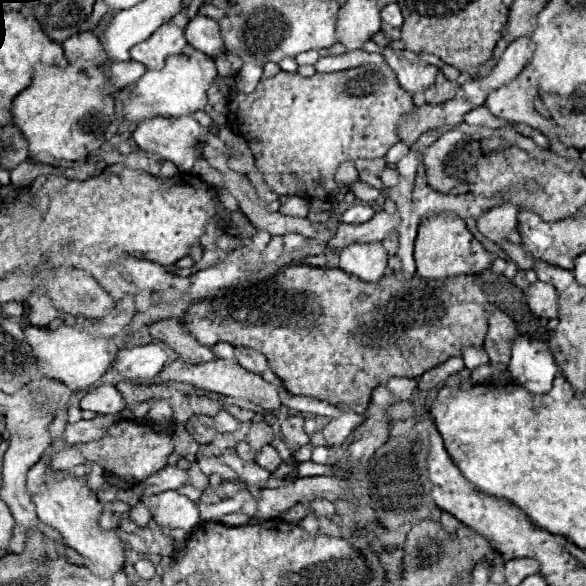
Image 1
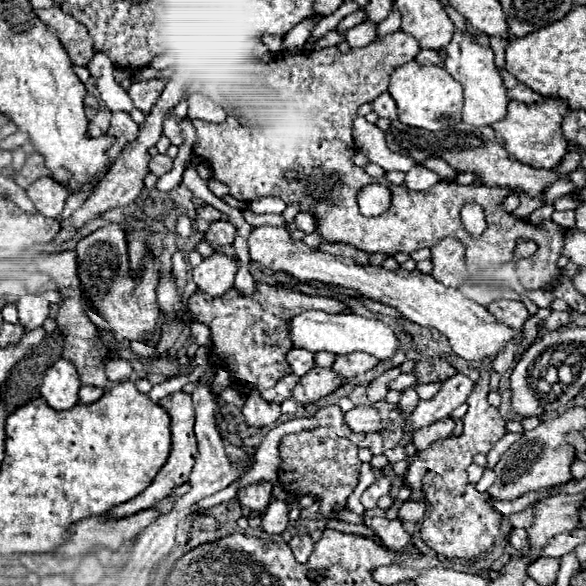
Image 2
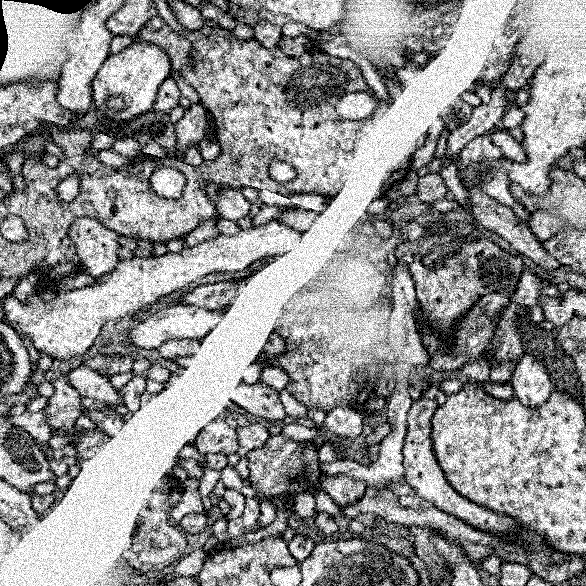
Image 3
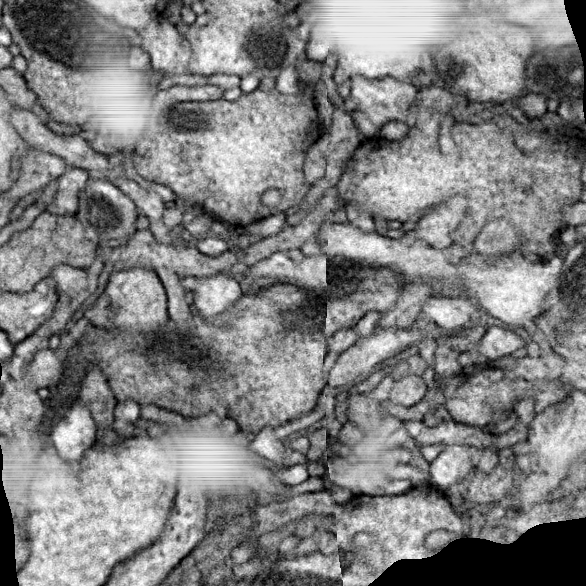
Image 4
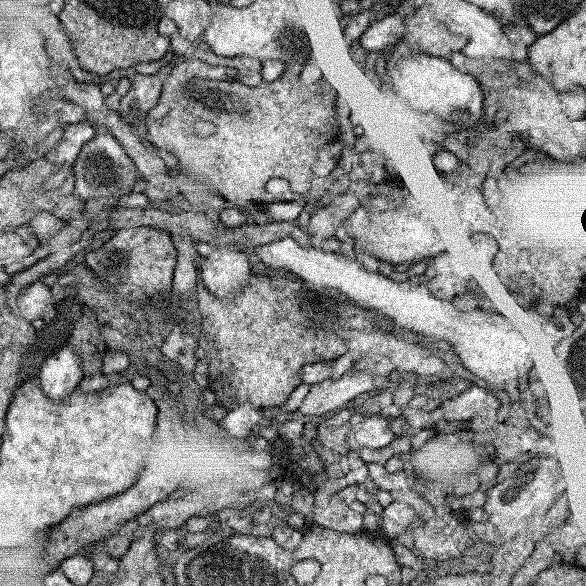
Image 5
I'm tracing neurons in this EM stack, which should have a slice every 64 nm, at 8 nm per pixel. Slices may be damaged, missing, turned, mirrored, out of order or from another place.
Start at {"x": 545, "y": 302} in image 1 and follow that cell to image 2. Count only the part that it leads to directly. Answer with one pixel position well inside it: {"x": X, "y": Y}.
{"x": 34, "y": 306}

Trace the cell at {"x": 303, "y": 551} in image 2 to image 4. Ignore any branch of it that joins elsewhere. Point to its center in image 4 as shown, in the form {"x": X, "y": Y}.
{"x": 330, "y": 545}

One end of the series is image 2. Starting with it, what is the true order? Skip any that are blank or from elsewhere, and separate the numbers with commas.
2, 3, 5, 4, 1

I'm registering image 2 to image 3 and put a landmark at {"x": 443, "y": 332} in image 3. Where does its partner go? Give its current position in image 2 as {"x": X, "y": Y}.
{"x": 131, "y": 321}

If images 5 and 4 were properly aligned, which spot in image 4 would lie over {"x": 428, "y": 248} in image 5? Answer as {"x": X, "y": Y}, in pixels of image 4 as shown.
{"x": 416, "y": 201}

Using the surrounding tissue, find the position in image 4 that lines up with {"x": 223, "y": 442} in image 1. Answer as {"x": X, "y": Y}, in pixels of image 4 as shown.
{"x": 392, "y": 409}

